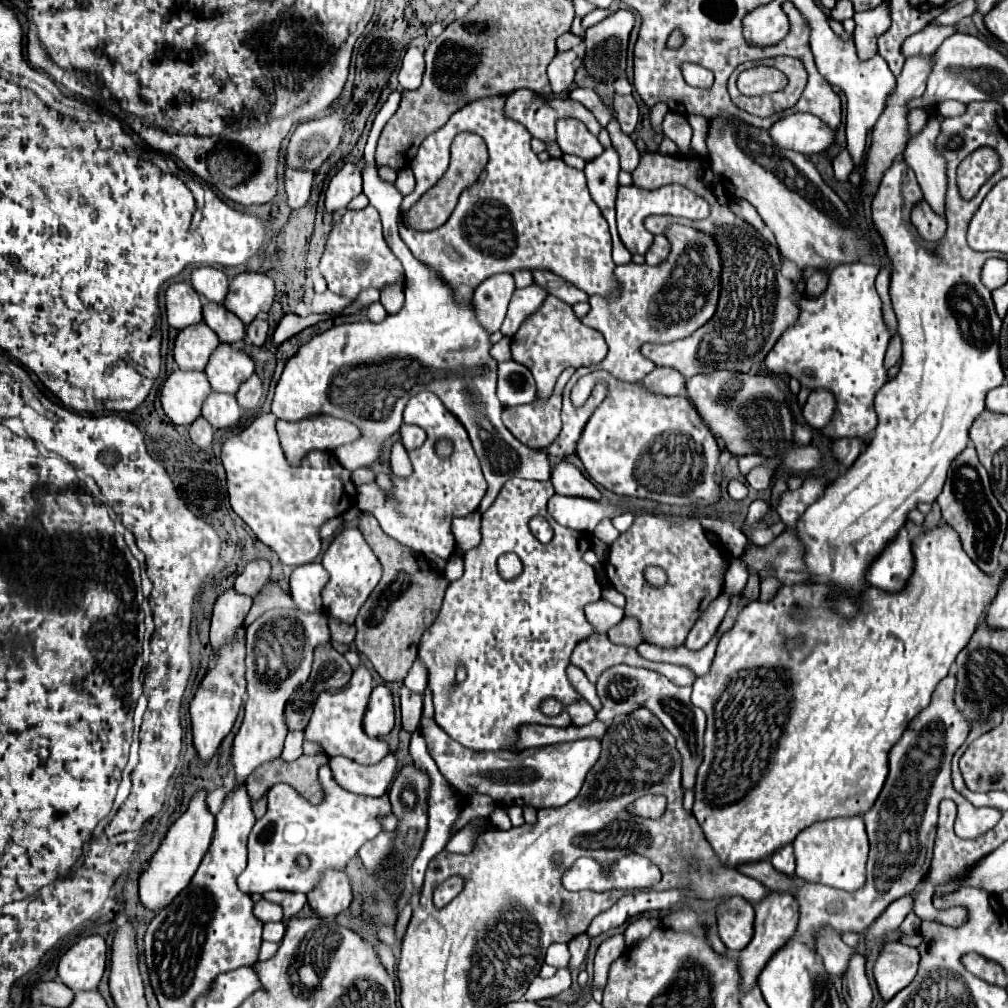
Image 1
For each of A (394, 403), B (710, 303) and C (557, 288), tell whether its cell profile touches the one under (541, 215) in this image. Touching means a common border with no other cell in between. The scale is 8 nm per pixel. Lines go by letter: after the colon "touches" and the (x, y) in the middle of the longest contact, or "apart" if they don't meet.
A: touches (442, 274)
B: touches (614, 289)
C: touches (572, 283)

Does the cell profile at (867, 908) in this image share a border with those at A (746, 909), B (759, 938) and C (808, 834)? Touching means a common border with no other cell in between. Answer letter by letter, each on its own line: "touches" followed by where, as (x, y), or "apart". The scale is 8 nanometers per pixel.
A: apart
B: touches (797, 914)
C: touches (865, 866)

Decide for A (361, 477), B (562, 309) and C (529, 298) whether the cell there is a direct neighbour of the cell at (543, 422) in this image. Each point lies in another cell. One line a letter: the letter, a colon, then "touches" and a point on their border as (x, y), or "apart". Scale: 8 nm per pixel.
A: apart
B: touches (556, 381)
C: apart

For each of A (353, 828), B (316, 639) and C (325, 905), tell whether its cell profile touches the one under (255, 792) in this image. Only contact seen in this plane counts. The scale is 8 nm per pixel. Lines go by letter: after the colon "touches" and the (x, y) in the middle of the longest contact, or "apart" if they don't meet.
A: touches (300, 793)
B: touches (258, 767)
C: apart

